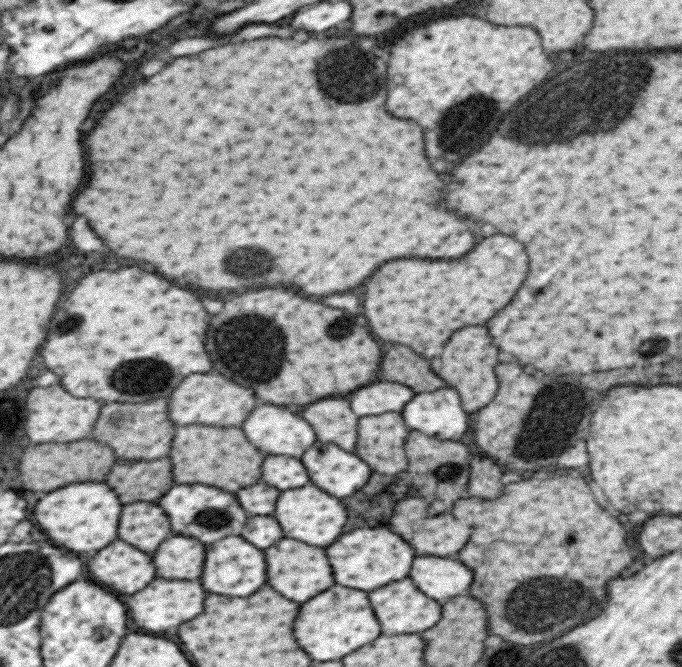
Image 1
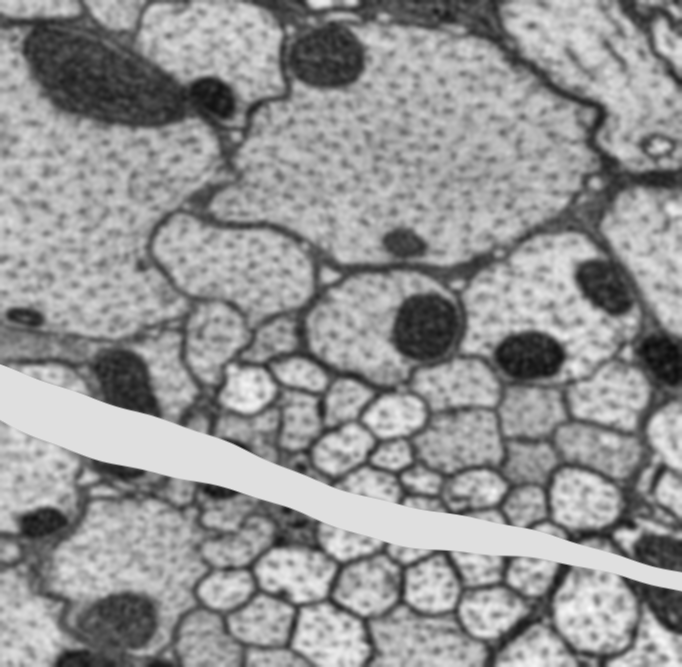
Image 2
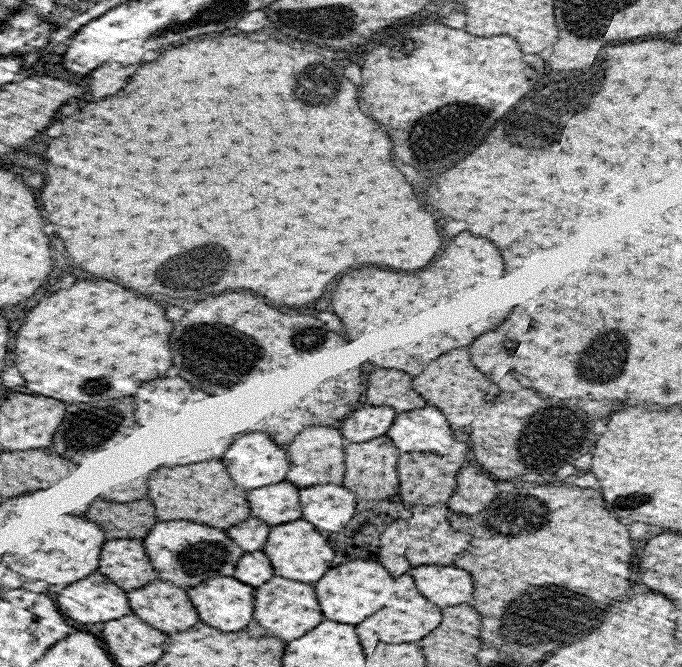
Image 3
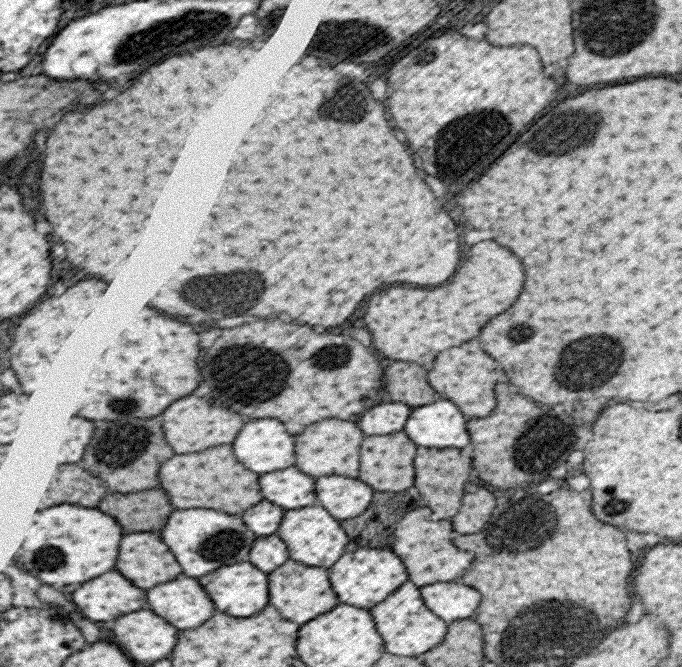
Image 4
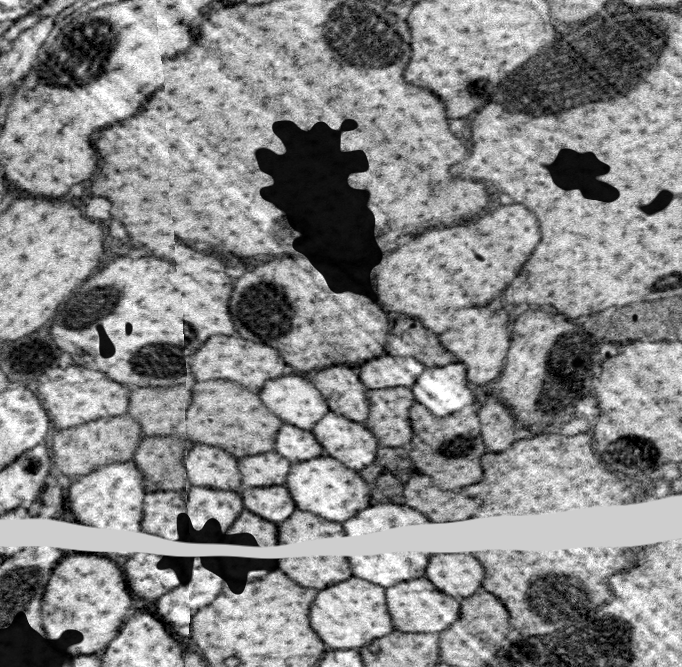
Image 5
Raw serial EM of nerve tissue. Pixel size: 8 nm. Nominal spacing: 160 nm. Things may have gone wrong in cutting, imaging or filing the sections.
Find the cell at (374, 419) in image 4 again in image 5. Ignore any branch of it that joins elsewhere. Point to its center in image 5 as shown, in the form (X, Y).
(389, 371)

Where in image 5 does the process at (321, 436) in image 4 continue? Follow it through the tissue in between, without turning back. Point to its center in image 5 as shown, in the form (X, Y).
(347, 395)

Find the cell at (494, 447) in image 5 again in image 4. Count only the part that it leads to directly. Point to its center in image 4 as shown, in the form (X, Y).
(479, 503)

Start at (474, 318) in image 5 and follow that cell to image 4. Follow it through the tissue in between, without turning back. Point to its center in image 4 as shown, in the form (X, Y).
(465, 374)

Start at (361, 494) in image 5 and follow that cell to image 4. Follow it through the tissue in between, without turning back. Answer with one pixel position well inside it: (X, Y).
(314, 536)

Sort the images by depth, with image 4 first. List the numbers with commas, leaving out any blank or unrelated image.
4, 3, 1, 2, 5

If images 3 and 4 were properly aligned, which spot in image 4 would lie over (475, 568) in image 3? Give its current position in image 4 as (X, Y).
(483, 580)

